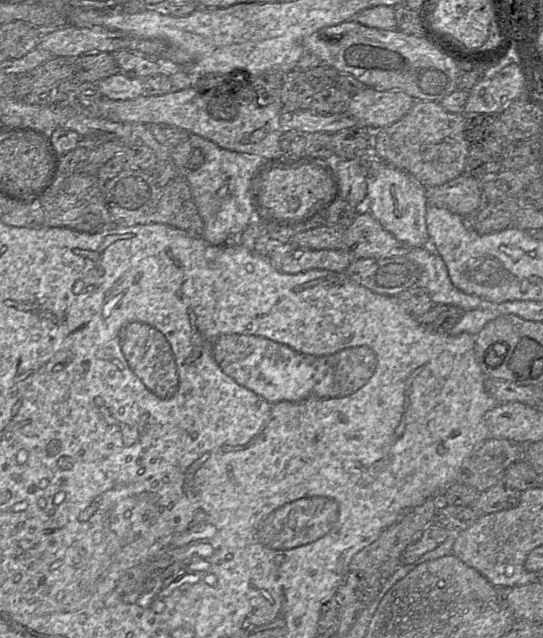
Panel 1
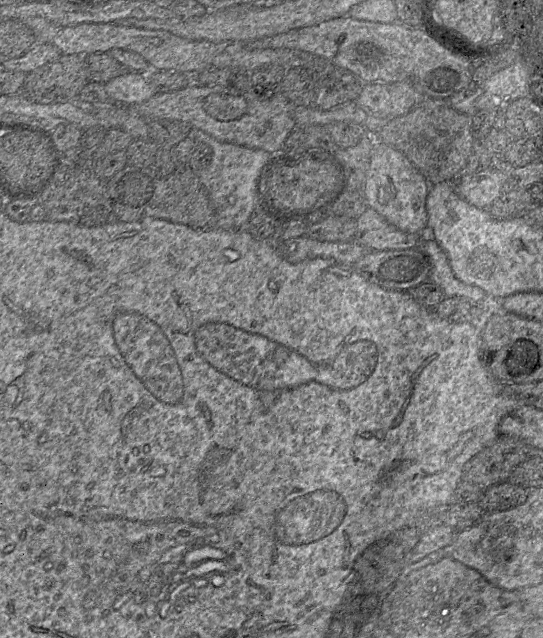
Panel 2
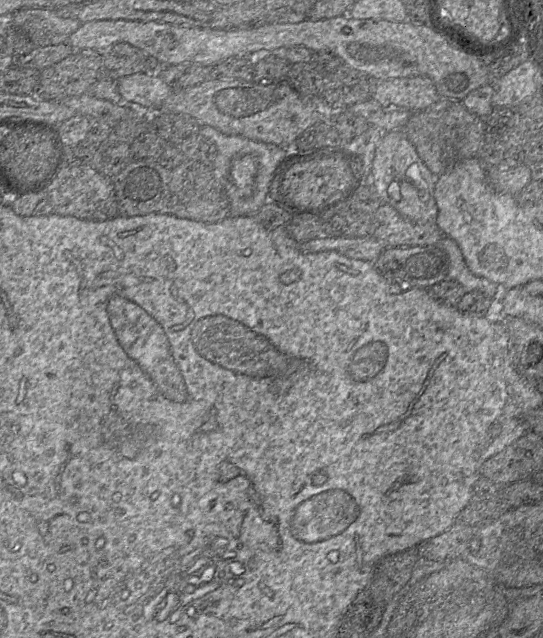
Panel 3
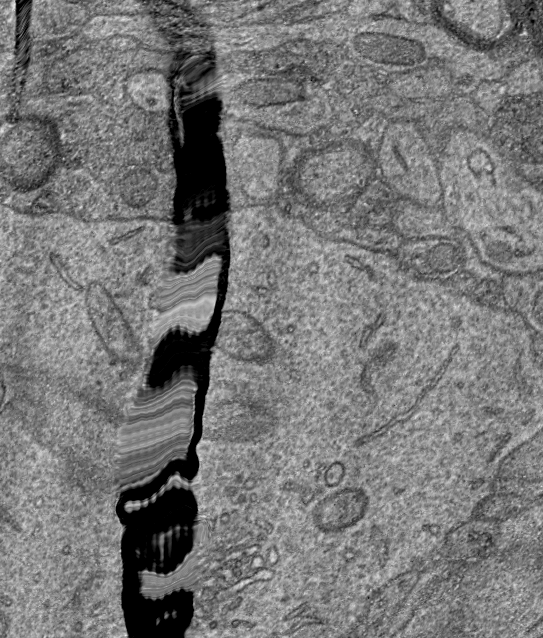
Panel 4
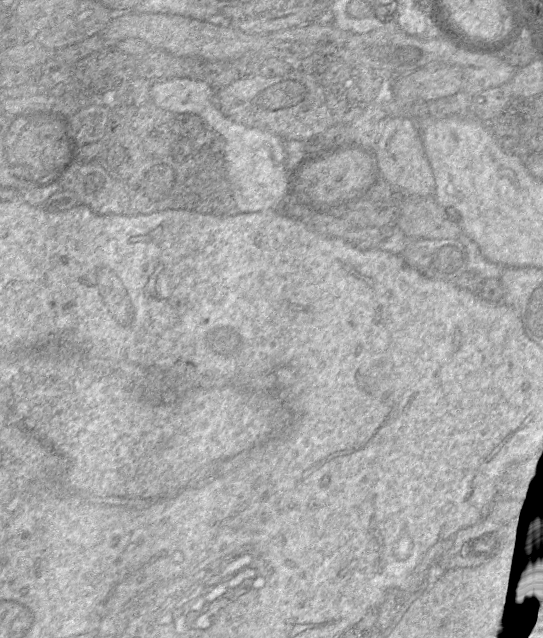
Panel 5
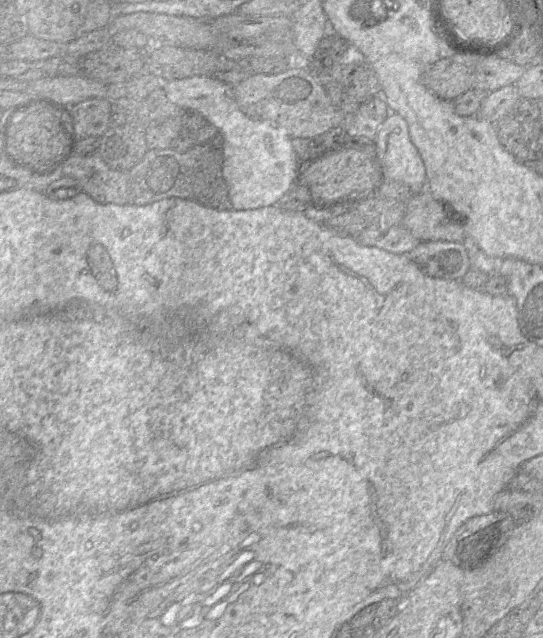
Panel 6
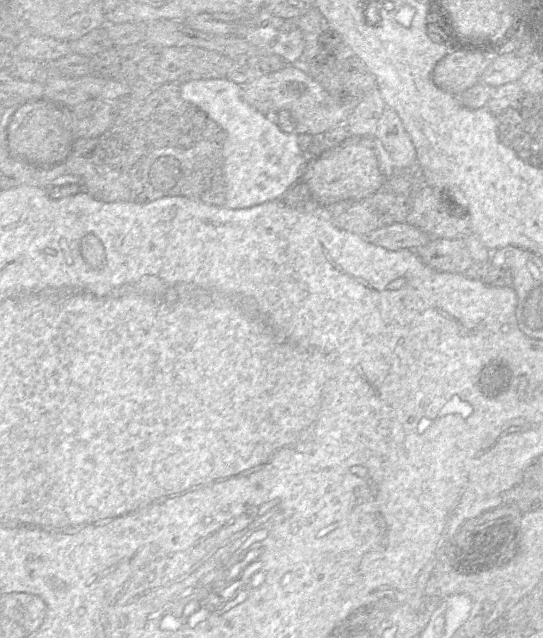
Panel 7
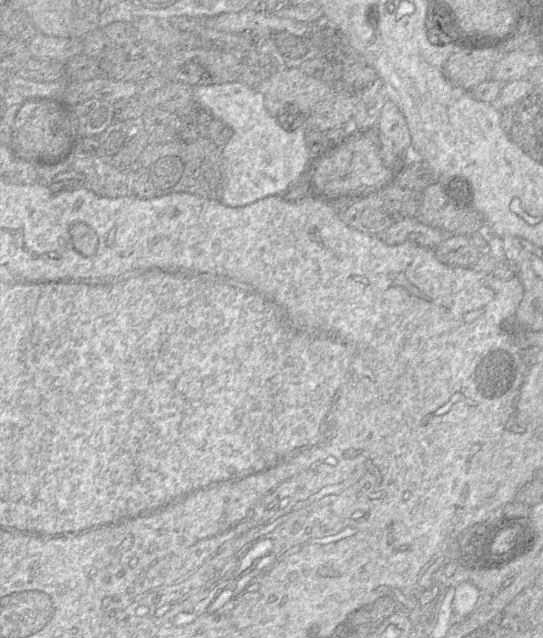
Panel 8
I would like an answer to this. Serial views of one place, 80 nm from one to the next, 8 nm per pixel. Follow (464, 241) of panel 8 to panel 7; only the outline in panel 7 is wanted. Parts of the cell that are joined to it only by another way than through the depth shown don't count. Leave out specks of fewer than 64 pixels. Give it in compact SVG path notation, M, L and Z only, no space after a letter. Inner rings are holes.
M430 239L426 245L412 251L437 272L463 274L473 264L463 239Z

